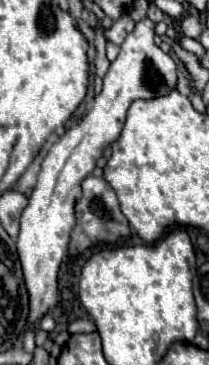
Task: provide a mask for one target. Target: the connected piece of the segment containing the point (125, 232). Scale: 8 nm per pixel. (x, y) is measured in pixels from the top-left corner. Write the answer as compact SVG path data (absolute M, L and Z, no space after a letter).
M87 176L81 184L83 194L75 204L75 228L71 232L71 244L69 244L69 254L75 256L79 252L83 252L85 248L89 248L93 242L107 242L107 244L115 244L117 240L129 236L129 222L127 218L121 214L119 210L119 202L117 196L113 192L113 188L105 182L105 178L95 178L95 176Z

